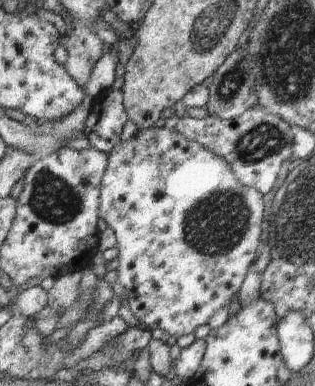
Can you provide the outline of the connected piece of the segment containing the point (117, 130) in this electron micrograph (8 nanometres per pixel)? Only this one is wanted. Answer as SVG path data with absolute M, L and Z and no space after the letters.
M108 88L93 98L90 114L84 122L82 132L88 138L90 147L108 154L120 143L120 134L128 122L123 94L120 89Z

